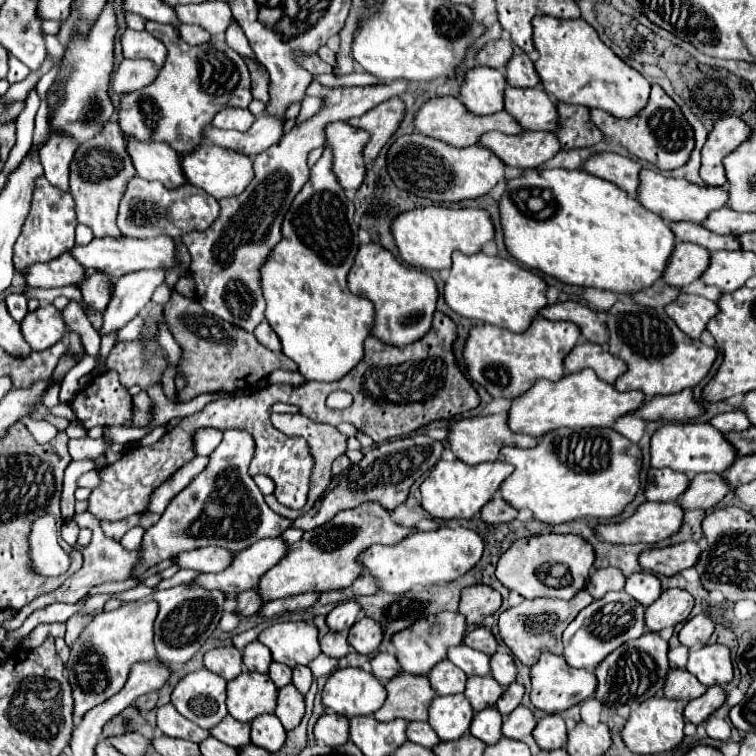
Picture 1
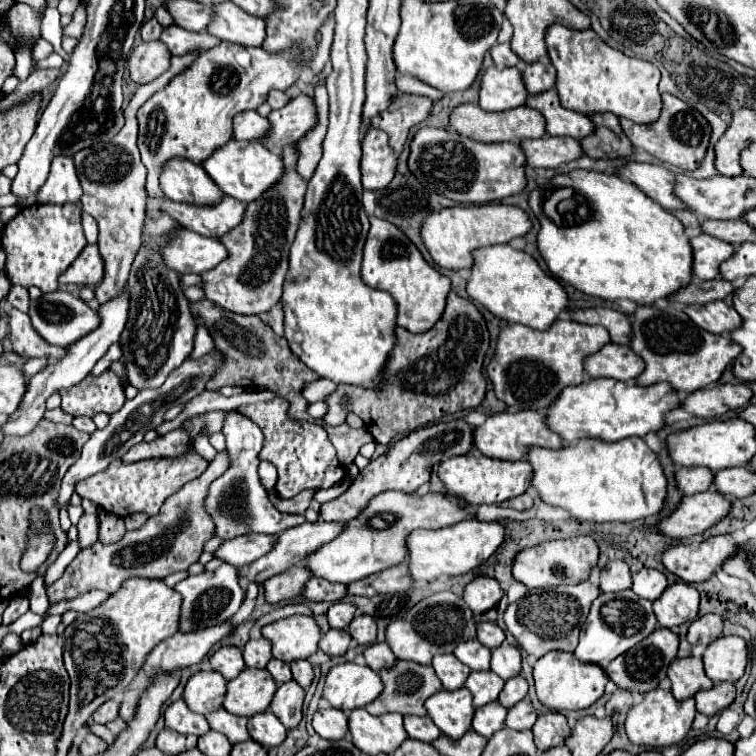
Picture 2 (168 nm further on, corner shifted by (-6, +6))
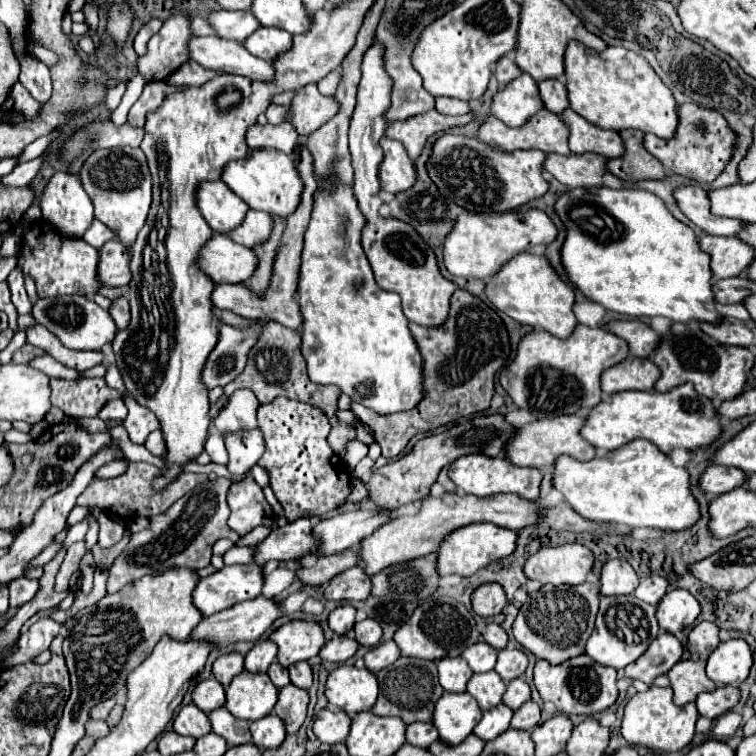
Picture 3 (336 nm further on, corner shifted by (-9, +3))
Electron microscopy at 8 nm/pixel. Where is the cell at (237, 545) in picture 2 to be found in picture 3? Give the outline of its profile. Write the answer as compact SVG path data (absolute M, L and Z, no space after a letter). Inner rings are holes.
M308 518L294 520L282 528L274 528L266 540L254 550L254 562L264 566L268 560L288 562L314 552L318 542L312 536L312 522Z

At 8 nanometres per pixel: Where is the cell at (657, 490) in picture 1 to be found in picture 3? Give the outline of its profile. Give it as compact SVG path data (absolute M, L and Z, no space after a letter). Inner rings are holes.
M708 466L698 480L698 488L704 494L718 496L742 486L744 480L746 480L746 474L742 470L726 468L726 466Z

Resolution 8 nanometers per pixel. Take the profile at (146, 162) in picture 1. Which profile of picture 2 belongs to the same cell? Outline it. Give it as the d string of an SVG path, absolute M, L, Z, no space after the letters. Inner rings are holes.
M183 159L167 163L161 175L161 187L169 199L197 207L217 205L225 197L201 165Z

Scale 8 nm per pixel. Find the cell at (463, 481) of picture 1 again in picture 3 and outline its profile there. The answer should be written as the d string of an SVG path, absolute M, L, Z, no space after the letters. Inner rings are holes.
M468 454L454 460L448 468L448 478L466 494L492 496L492 494L504 492L504 494L522 494L522 498L530 498L530 500L538 498L538 490L542 482L542 474L538 468L518 468L502 456L490 458L482 454Z

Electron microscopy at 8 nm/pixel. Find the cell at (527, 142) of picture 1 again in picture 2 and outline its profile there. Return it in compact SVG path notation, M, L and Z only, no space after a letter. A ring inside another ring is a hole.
M547 137L547 139L527 139L521 145L527 155L527 165L537 169L559 169L583 155L581 143L571 137Z

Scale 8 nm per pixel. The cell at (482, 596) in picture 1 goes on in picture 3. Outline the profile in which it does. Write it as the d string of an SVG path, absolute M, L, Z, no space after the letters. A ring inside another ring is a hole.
M482 584L472 594L472 610L478 616L494 616L500 614L506 606L506 592L498 584Z

